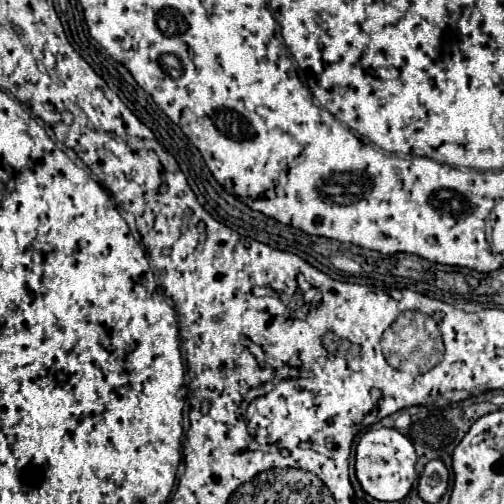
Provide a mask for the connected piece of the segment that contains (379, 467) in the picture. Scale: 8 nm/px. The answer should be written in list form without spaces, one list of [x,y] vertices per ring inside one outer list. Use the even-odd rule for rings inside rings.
[[[376,428],[362,436],[356,446],[356,478],[364,492],[376,500],[402,500],[416,480],[416,452],[412,442],[396,428]]]

